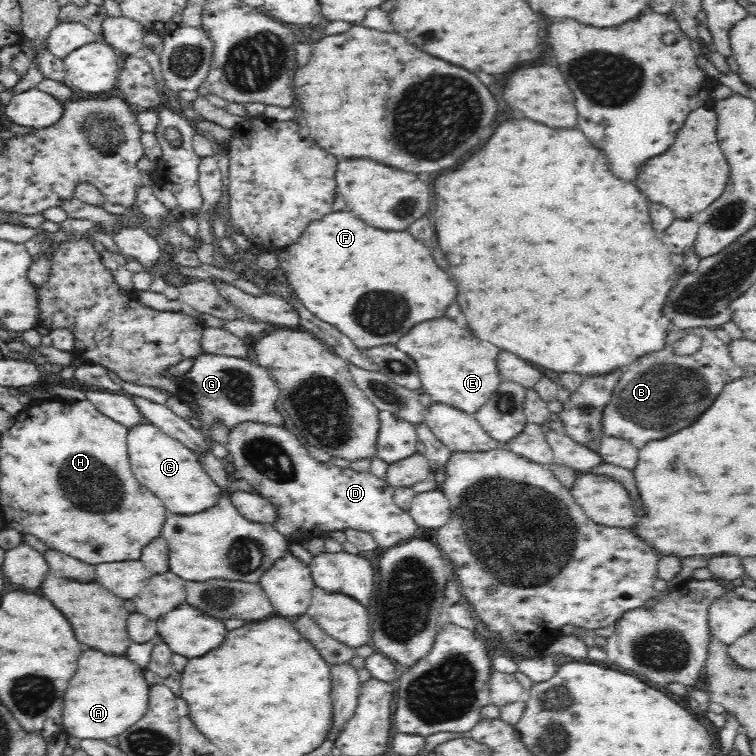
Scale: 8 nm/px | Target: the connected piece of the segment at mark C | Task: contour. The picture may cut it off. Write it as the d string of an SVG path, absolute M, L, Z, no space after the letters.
M140 423L130 428L128 450L134 478L140 482L140 486L148 488L156 498L160 498L168 512L178 516L192 516L218 504L220 490L206 474L198 456L156 425Z

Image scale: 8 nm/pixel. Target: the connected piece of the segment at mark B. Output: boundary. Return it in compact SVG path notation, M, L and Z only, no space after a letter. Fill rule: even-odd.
M705 326L678 328L668 334L667 340L666 348L662 352L639 358L634 364L628 365L619 373L613 398L603 411L602 424L606 435L624 438L636 448L642 448L650 440L666 438L678 428L684 428L684 424L692 424L692 420L696 420L696 416L700 416L700 412L708 408L708 404L714 400L723 384L744 374L742 368L731 360L726 344L715 336L712 328ZM689 334L701 337L702 346L694 354L680 355L676 350L676 344Z

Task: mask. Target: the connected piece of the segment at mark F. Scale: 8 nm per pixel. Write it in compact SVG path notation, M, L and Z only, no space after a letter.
M348 212L328 214L322 220L312 222L294 246L286 248L284 252L276 252L276 255L284 281L292 290L300 292L298 296L306 304L306 309L326 324L343 332L357 348L382 344L395 346L400 336L406 334L412 326L426 320L442 318L456 298L456 282L434 262L428 246L406 232L368 226Z

